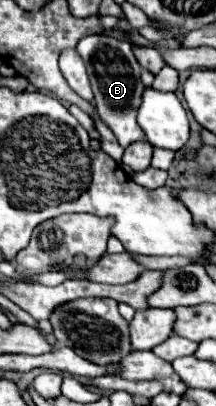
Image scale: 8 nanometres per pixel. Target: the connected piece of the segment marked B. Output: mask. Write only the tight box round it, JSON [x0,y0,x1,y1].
[76,35,144,147]

